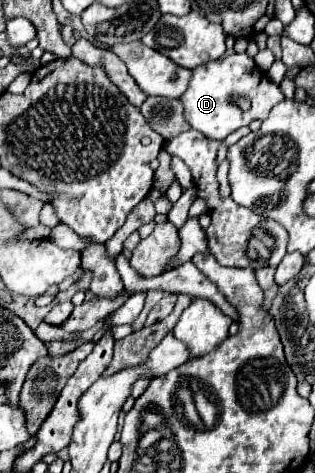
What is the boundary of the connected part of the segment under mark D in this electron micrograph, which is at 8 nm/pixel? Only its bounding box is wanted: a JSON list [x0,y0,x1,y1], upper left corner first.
[180,53,284,141]

